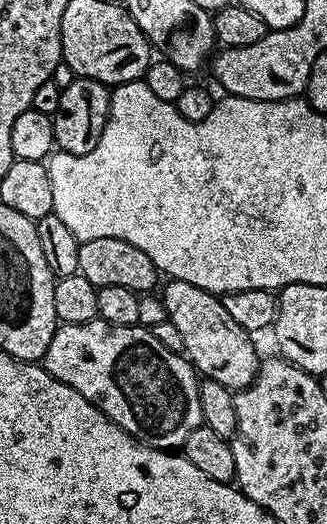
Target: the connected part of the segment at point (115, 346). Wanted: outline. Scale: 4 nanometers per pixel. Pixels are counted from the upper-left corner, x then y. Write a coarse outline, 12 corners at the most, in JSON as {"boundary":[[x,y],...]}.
{"boundary":[[141,324],[60,325],[42,364],[151,449],[204,423],[201,378]]}

